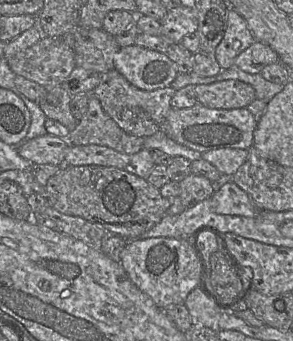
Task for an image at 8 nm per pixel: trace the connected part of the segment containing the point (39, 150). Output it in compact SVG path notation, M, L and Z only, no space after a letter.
M45 134L33 139L24 140L17 146L18 154L33 164L64 165L66 151L70 147L67 139Z

